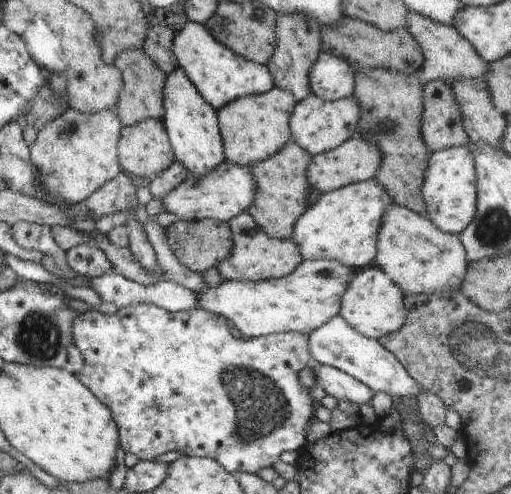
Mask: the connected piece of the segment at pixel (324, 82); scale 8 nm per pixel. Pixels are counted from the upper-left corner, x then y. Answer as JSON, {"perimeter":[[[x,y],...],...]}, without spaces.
{"perimeter":[[[321,52],[308,74],[311,93],[324,101],[352,98],[355,74],[343,58]]]}

